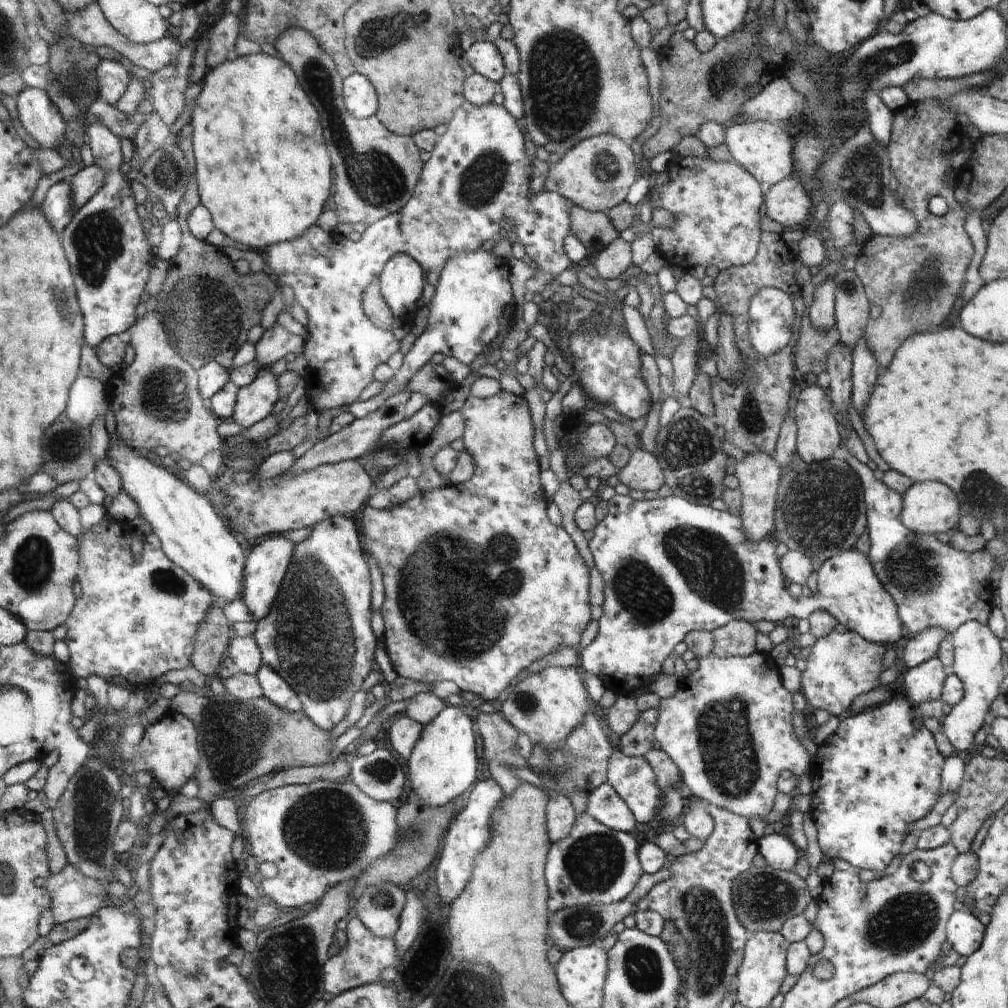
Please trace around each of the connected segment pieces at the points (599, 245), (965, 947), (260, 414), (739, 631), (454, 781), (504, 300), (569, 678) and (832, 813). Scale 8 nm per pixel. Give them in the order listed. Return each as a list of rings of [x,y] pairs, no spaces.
[[[580,206],[572,208],[573,234],[588,248],[589,259],[619,238],[619,232],[602,211],[589,211]]]
[[[963,908],[949,918],[948,932],[948,946],[960,956],[969,957],[981,948],[984,942],[985,926],[970,910]]]
[[[259,368],[254,382],[238,389],[238,404],[233,421],[238,423],[241,429],[250,428],[252,424],[272,414],[276,400],[278,400],[277,377],[270,370]]]
[[[730,621],[711,631],[714,636],[712,653],[724,657],[750,656],[756,652],[756,628],[746,621]]]
[[[454,705],[445,706],[442,712],[426,725],[418,738],[410,758],[407,760],[411,787],[428,806],[446,806],[454,798],[464,796],[472,786],[476,774],[476,738],[474,724],[462,712],[462,708]]]
[[[479,249],[476,252],[462,252],[450,258],[450,262],[446,262],[446,266],[438,273],[438,286],[428,304],[430,316],[426,329],[421,332],[422,334],[418,334],[412,350],[404,356],[402,366],[394,371],[394,378],[388,381],[377,396],[349,405],[348,412],[353,414],[356,420],[376,413],[390,396],[402,391],[408,378],[416,370],[420,370],[434,354],[452,356],[464,366],[470,367],[476,356],[486,352],[490,342],[498,338],[504,322],[508,324],[512,322],[516,302],[510,288],[510,268],[504,266],[503,257],[498,257],[498,270],[496,270],[494,254]]]
[[[575,667],[544,668],[538,673],[523,676],[503,701],[501,713],[518,732],[524,732],[534,745],[542,742],[550,750],[558,748],[582,722],[590,710],[588,694],[582,686]]]
[[[894,695],[890,700],[882,704],[871,706],[862,712],[854,715],[843,715],[841,717],[838,728],[830,735],[822,744],[817,745],[818,750],[814,754],[812,764],[809,766],[808,775],[812,781],[811,791],[811,809],[810,816],[816,825],[818,832],[818,844],[822,850],[822,854],[830,861],[842,858],[846,862],[863,870],[877,870],[884,872],[884,868],[890,864],[890,860],[900,852],[900,842],[904,838],[906,826],[914,820],[924,818],[924,814],[928,814],[932,810],[932,806],[936,804],[938,798],[938,786],[942,784],[942,768],[944,768],[944,756],[936,750],[934,738],[928,732],[928,729],[922,725],[916,729],[914,727],[914,712],[912,712],[912,704],[904,698],[903,695]]]

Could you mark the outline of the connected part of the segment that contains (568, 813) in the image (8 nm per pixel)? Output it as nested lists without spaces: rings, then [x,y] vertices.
[[[553,792],[548,804],[548,834],[553,844],[566,838],[576,822],[576,812],[570,799],[564,795]]]

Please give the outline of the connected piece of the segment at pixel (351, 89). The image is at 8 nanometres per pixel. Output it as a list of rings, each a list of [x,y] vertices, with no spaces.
[[[363,74],[343,78],[343,102],[354,118],[373,117],[380,108],[376,87]]]

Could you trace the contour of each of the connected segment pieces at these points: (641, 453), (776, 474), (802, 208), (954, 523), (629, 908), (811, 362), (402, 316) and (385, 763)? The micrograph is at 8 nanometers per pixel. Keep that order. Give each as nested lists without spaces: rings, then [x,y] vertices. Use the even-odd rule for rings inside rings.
[[[641,446],[630,451],[629,464],[617,476],[622,484],[642,492],[657,491],[664,484],[664,473],[655,454]]]
[[[756,453],[746,454],[740,462],[736,464],[735,475],[739,480],[739,491],[741,492],[741,504],[740,518],[744,524],[744,530],[746,535],[749,536],[749,543],[753,539],[754,542],[764,541],[766,538],[772,537],[775,529],[775,512],[776,508],[776,497],[778,494],[778,482],[780,482],[780,468],[778,463],[773,456],[770,454]]]
[[[785,178],[764,191],[767,216],[786,230],[802,224],[808,216],[810,200],[804,188],[794,180]]]
[[[936,481],[913,482],[908,488],[908,492],[902,496],[905,505],[902,506],[901,522],[909,527],[910,530],[918,534],[940,534],[940,532],[949,532],[952,528],[957,528],[960,525],[962,503],[959,496],[954,490],[945,483]]]
[[[662,868],[654,874],[644,873],[639,884],[624,901],[618,901],[607,905],[595,904],[588,906],[573,906],[551,913],[550,936],[552,944],[558,946],[563,952],[581,946],[600,944],[605,937],[613,935],[613,928],[616,923],[622,922],[626,916],[632,916],[635,914],[638,910],[638,902],[644,898],[644,895],[650,890],[650,888],[652,888],[652,886],[654,886],[654,884],[664,882],[668,878],[672,878],[672,871],[671,869],[668,870],[668,868]]]
[[[806,312],[801,320],[800,335],[797,340],[797,367],[806,370],[807,380],[825,370],[825,361],[832,348],[839,344],[839,332],[836,327],[830,330],[814,330]]]
[[[404,253],[385,264],[379,285],[396,320],[412,324],[417,310],[415,303],[426,283],[425,275],[421,264]]]
[[[378,748],[369,755],[354,756],[350,764],[350,781],[370,798],[392,802],[400,798],[406,774],[388,748]]]

